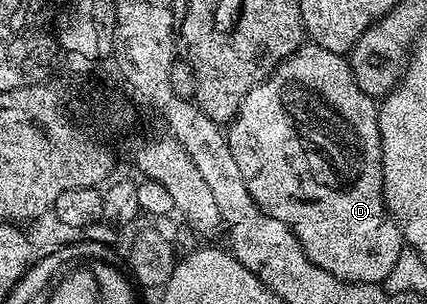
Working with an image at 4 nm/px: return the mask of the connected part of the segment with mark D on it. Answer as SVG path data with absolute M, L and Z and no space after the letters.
M305 43L297 52L285 58L264 81L257 83L257 86L243 99L237 116L227 125L231 155L235 155L235 163L239 163L239 171L243 171L247 191L251 191L257 206L267 215L279 219L279 223L286 225L297 236L297 242L309 256L311 263L323 267L323 271L331 271L331 275L335 275L340 281L357 281L361 285L381 285L385 282L387 275L391 275L391 267L395 267L395 259L399 259L403 248L401 226L389 216L389 210L385 207L377 110L374 98L367 96L361 90L353 74L353 68L342 54L332 53L312 43Z

